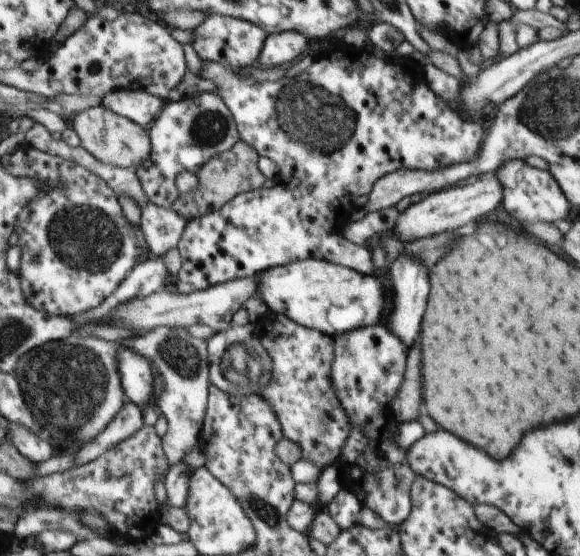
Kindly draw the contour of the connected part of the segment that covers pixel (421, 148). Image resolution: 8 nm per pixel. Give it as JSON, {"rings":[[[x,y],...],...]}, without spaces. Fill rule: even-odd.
{"rings":[[[340,44],[328,48],[328,55],[323,55],[320,61],[316,61],[307,71],[300,75],[287,78],[283,77],[275,82],[262,82],[258,74],[252,79],[239,79],[239,72],[221,64],[220,62],[204,62],[202,75],[204,79],[213,81],[220,92],[220,97],[228,106],[230,113],[234,116],[237,130],[239,131],[240,140],[244,140],[249,146],[252,146],[259,156],[266,156],[275,161],[280,167],[279,176],[276,179],[277,185],[274,188],[260,188],[238,193],[234,199],[230,199],[219,210],[214,210],[202,217],[188,221],[182,232],[177,248],[183,259],[182,267],[173,278],[172,290],[179,291],[181,294],[189,294],[198,290],[205,290],[207,287],[218,285],[233,279],[254,278],[264,270],[283,266],[290,262],[302,260],[326,260],[333,264],[344,266],[345,268],[357,271],[358,273],[372,276],[375,271],[372,262],[371,247],[359,246],[349,242],[344,236],[342,229],[345,223],[349,221],[349,215],[356,209],[356,199],[362,195],[369,195],[373,185],[386,174],[400,168],[426,170],[434,172],[440,168],[447,168],[454,164],[468,164],[469,161],[475,160],[481,145],[486,136],[485,129],[482,129],[478,123],[464,121],[454,110],[450,109],[448,103],[435,94],[426,83],[425,69],[420,62],[410,58],[410,61],[395,63],[390,60],[376,58],[363,47],[357,48],[352,44]]]}

